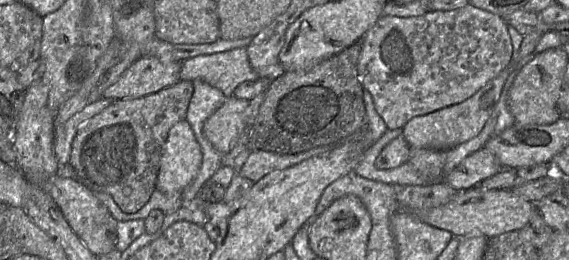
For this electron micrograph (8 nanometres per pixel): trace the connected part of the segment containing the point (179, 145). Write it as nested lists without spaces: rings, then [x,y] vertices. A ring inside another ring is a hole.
[[[186,120],[169,131],[162,149],[156,189],[165,194],[182,193],[196,177],[202,151]]]

